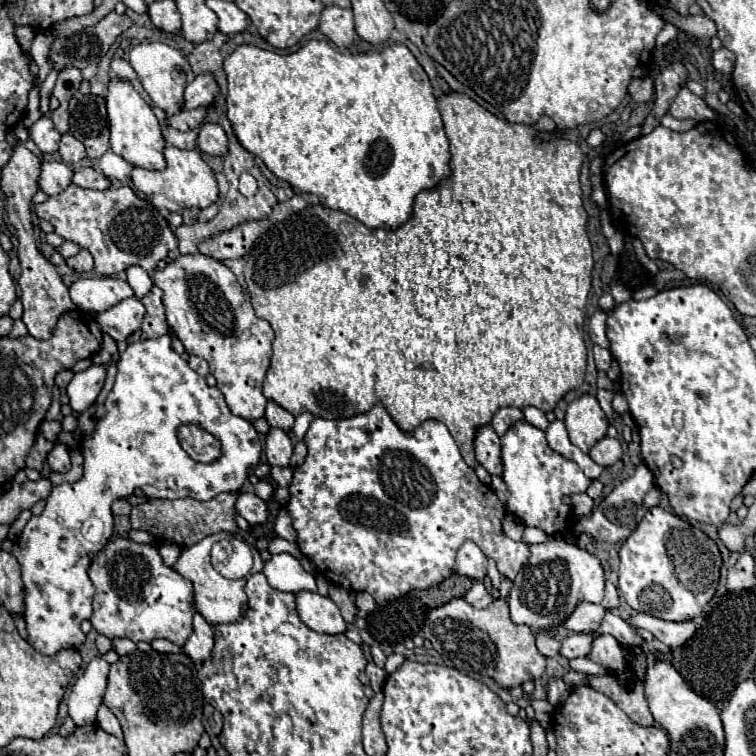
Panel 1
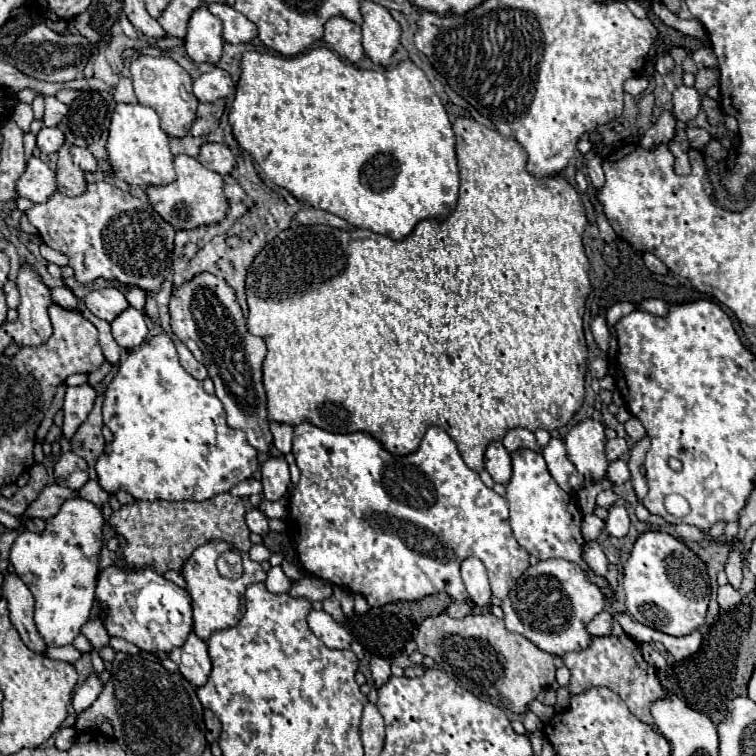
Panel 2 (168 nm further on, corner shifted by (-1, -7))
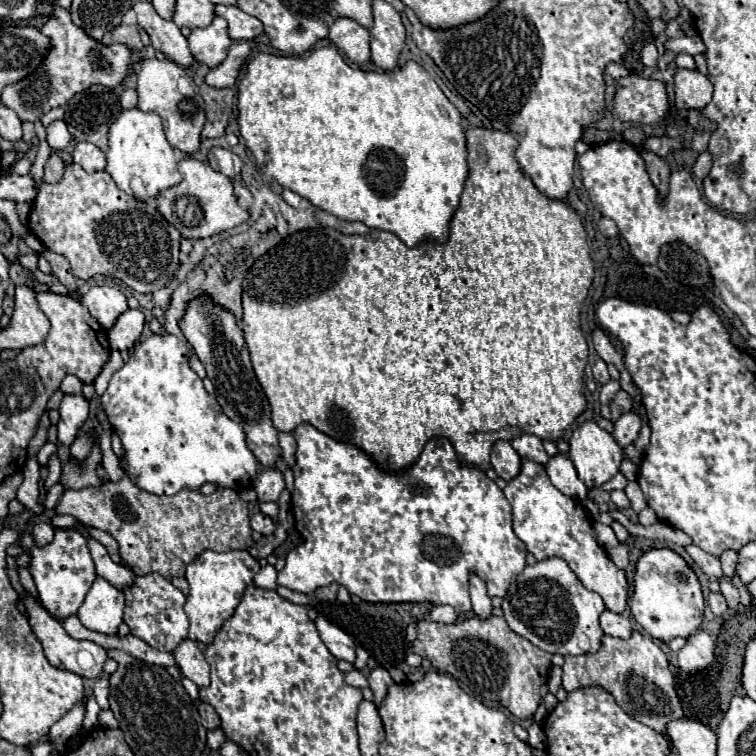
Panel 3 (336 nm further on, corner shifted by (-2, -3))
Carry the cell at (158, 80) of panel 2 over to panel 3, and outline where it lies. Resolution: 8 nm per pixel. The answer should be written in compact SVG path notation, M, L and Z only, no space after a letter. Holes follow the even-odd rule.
M158 58L142 60L138 66L138 72L136 72L136 78L138 78L138 86L136 86L138 110L156 112L162 118L164 132L166 132L166 138L172 148L178 148L184 154L198 152L200 132L206 122L206 114L204 114L202 96L198 94L196 86L194 86L194 96L182 96L178 90L180 78L188 78L192 82L192 78L184 72L184 68L174 64L172 60L158 60Z

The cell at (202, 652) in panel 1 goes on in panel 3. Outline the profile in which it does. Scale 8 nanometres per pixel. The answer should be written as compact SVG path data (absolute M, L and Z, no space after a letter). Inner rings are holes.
M182 640L174 652L176 662L186 678L190 678L196 686L204 688L210 684L210 666L194 640Z

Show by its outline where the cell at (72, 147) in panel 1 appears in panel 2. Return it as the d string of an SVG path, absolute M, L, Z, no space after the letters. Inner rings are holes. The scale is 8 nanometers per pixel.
M71 146L71 158L83 172L97 172L97 160L93 158L93 154L87 148Z

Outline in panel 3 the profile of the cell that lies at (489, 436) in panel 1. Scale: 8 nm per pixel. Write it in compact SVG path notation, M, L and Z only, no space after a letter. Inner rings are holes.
M498 440L494 444L492 468L496 470L496 474L500 478L504 478L506 482L512 480L520 472L520 464L522 464L522 458L518 456L518 452L512 448L512 444L508 440Z

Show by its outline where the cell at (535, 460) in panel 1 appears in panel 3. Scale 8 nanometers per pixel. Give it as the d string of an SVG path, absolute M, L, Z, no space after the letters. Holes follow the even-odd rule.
M524 460L520 474L506 484L504 494L514 512L514 534L536 560L546 560L550 556L562 558L588 590L602 596L610 612L626 610L628 582L624 570L620 570L596 542L590 516L584 512L582 504L556 490L544 472L544 466Z

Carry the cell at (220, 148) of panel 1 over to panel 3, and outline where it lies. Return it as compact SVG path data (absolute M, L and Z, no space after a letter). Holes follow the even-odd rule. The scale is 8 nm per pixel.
M212 148L210 154L208 154L208 162L214 170L222 172L228 178L234 180L241 178L242 161L237 158L236 154L232 154L226 148Z

